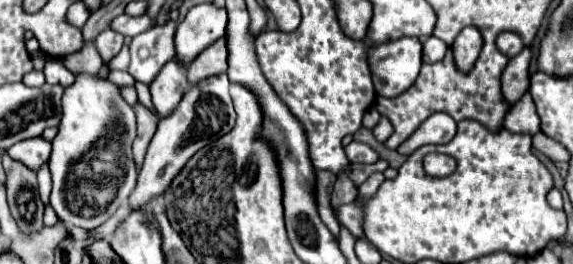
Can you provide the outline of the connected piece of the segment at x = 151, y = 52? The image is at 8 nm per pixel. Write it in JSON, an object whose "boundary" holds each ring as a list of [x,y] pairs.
{"boundary":[[[168,20],[162,26],[152,26],[152,30],[146,30],[142,36],[132,38],[130,44],[130,68],[128,72],[144,82],[150,84],[154,76],[160,72],[160,68],[174,58],[174,32],[176,22]]]}

